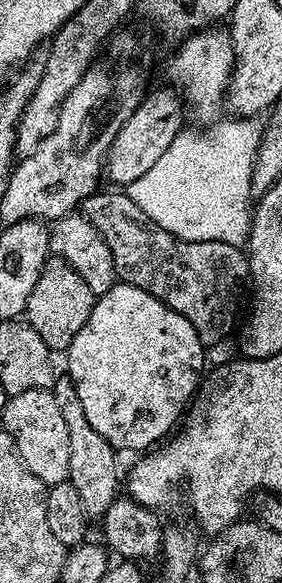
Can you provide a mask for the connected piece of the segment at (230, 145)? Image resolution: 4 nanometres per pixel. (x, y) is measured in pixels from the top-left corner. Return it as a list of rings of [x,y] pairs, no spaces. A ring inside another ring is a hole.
[[[260,116],[221,121],[215,128],[204,128],[201,134],[181,132],[166,148],[166,153],[154,163],[150,172],[138,176],[126,188],[126,193],[154,224],[158,224],[175,238],[187,242],[225,242],[243,247],[248,240],[248,232],[252,229],[254,213],[254,195],[252,192],[252,169],[256,163],[256,153],[260,147],[260,137],[264,134],[265,119]]]

